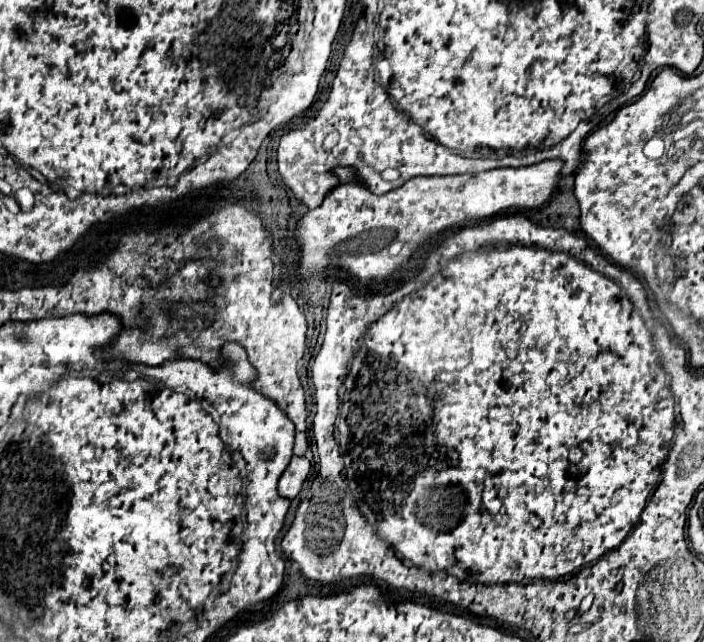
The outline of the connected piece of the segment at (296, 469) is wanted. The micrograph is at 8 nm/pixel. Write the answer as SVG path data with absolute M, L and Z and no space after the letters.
M292 456L292 462L288 464L278 482L278 494L288 500L296 498L308 474L310 474L310 462L304 456Z

